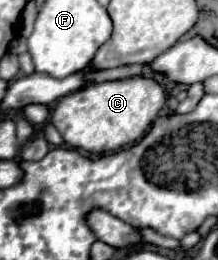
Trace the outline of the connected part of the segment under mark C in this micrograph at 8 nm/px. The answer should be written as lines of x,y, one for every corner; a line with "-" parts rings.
142,76
88,84
84,90
72,92
58,100
56,108
52,110
50,122
56,126
70,148
82,148
102,156
140,142
140,138
144,138
148,128
158,118
164,102
164,88
154,80

